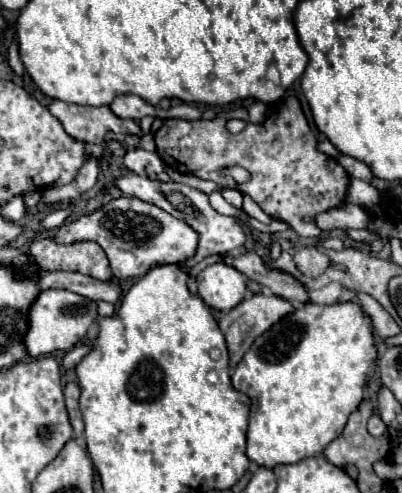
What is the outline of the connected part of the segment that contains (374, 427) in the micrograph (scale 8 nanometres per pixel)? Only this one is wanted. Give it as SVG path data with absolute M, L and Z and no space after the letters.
M372 415L372 417L368 419L368 433L370 433L372 437L380 437L384 431L386 431L384 421L382 421L378 415Z

